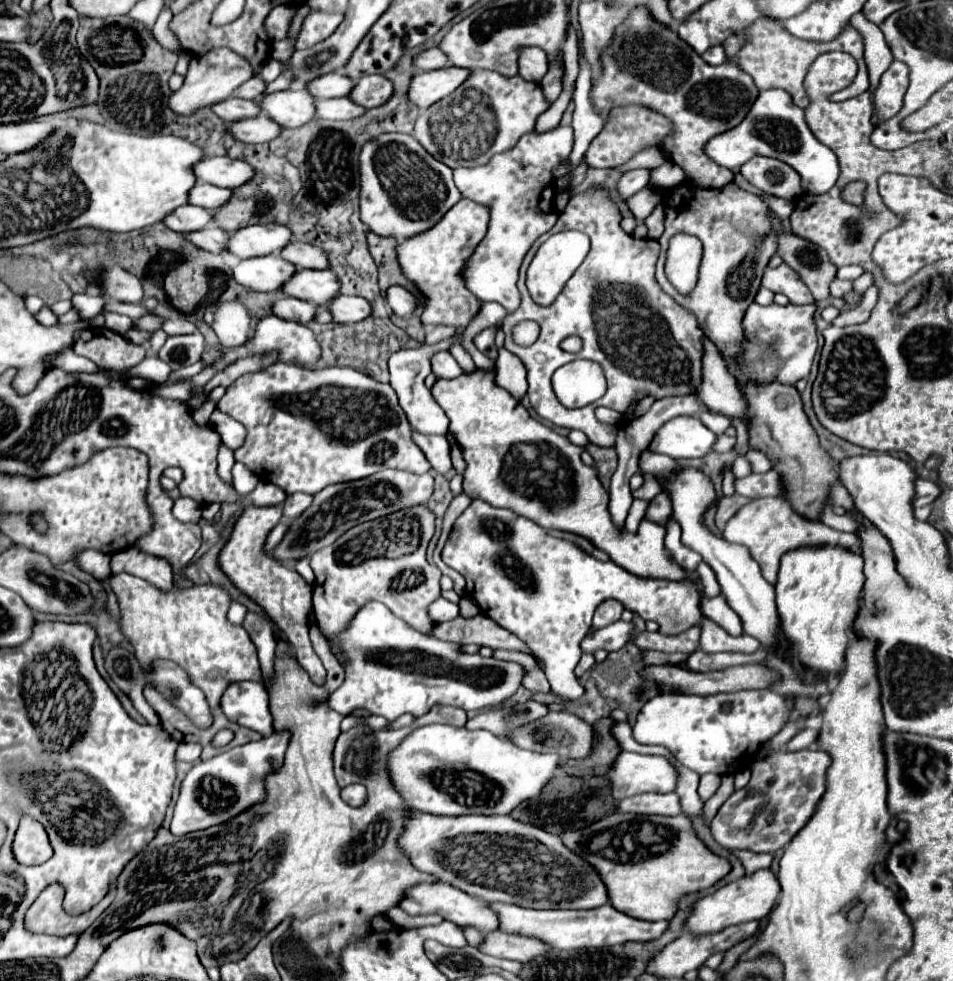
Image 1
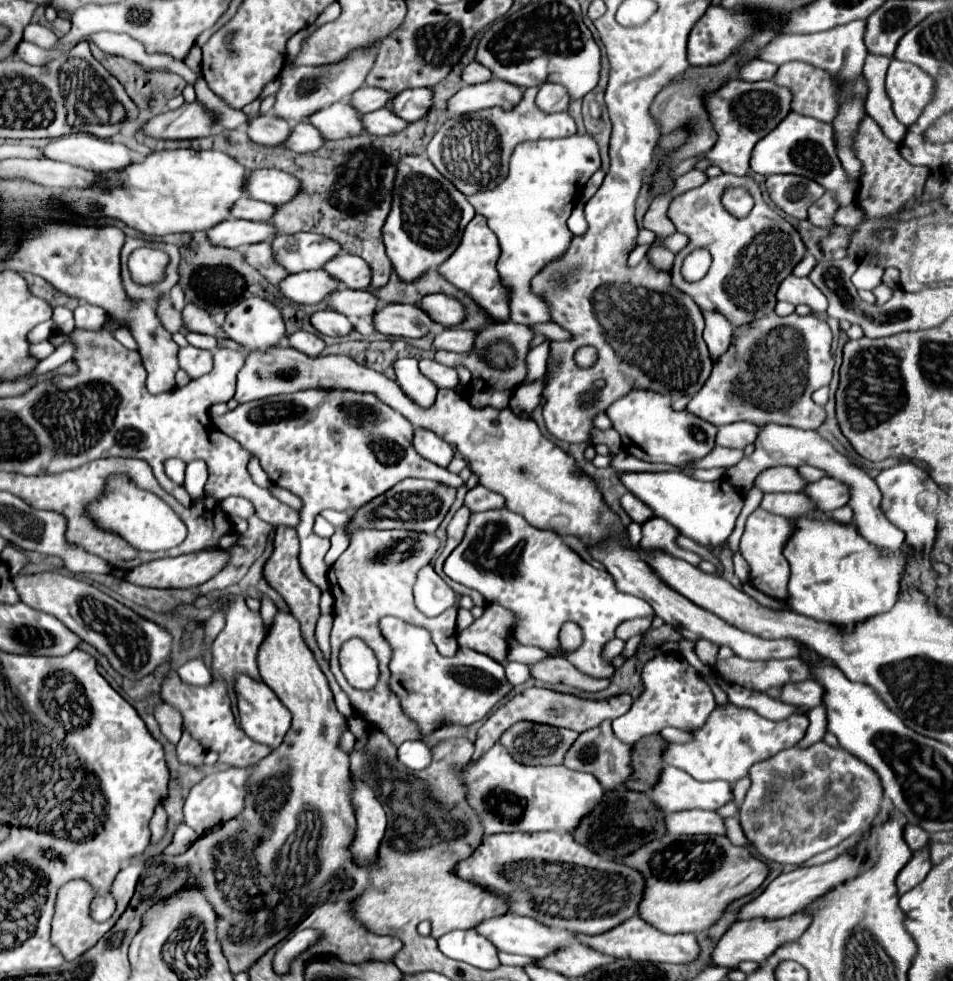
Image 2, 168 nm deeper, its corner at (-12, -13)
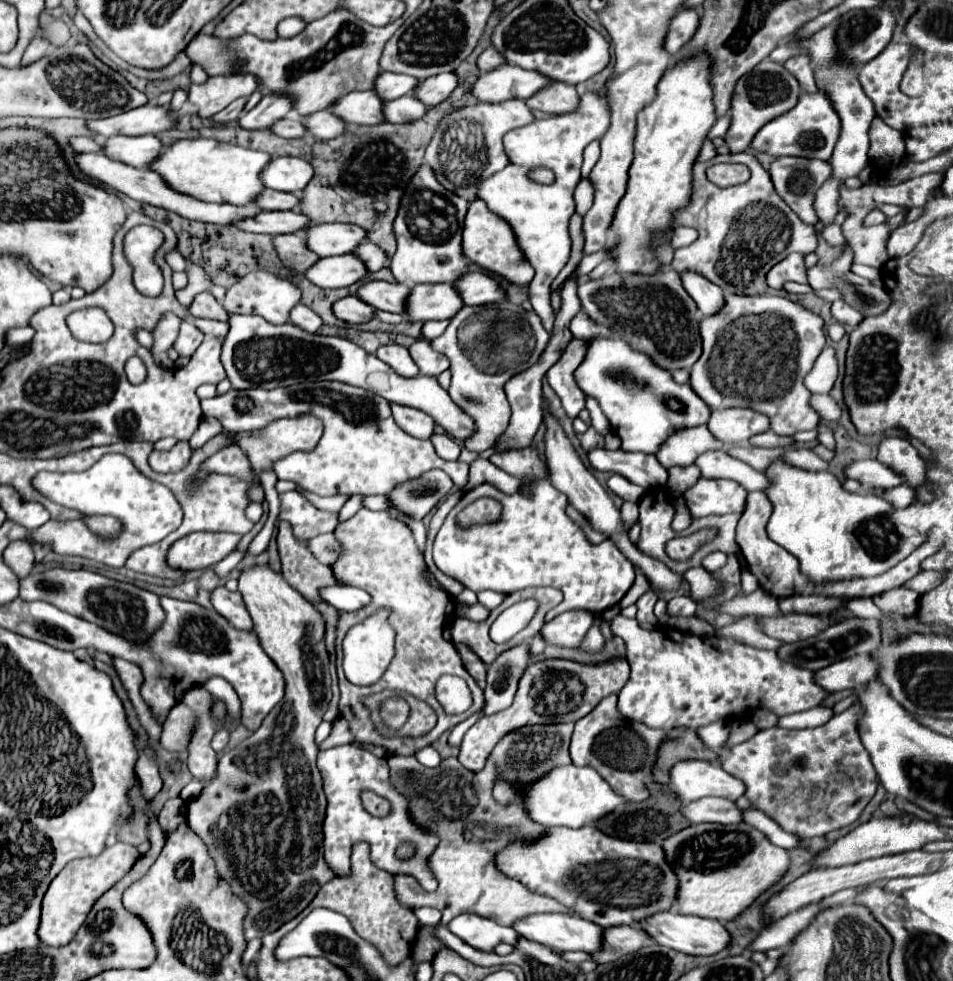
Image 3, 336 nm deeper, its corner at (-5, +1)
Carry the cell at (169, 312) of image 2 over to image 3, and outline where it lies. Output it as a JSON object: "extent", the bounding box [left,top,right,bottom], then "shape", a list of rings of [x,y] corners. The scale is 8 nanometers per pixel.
{"extent":[189,292,227,320],"shape":[[[201,292],[189,306],[189,314],[195,318],[211,318],[211,320],[227,320],[227,312],[221,302],[217,302],[211,294]]]}

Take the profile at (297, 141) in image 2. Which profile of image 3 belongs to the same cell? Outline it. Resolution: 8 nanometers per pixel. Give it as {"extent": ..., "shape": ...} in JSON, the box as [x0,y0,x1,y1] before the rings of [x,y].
{"extent":[303,110,345,140],"shape":[[[329,110],[309,114],[307,118],[303,118],[303,126],[307,126],[307,130],[319,140],[331,140],[331,138],[343,134],[343,130],[345,130],[345,122],[341,118],[337,118],[335,114],[331,114]]]}

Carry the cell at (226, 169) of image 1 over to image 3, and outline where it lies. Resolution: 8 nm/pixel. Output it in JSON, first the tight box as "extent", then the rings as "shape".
{"extent":[261,156,313,194],"shape":[[[277,156],[273,158],[261,174],[261,182],[265,188],[297,194],[307,182],[313,178],[313,168],[303,158]]]}

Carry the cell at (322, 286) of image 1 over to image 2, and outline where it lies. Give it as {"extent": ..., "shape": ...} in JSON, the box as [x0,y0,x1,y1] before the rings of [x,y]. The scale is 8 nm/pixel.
{"extent":[328,288,380,320],"shape":[[[348,288],[334,292],[334,296],[328,300],[328,304],[334,310],[342,312],[350,320],[356,320],[362,316],[374,316],[374,312],[378,310],[378,302],[380,298],[368,290],[348,290]]]}

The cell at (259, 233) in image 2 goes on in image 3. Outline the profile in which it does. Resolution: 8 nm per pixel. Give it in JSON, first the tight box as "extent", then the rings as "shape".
{"extent":[235,210,309,236],"shape":[[[285,210],[285,212],[259,212],[255,218],[243,218],[243,222],[235,222],[235,228],[275,236],[275,234],[299,232],[307,224],[309,224],[309,218],[305,218],[303,214]]]}

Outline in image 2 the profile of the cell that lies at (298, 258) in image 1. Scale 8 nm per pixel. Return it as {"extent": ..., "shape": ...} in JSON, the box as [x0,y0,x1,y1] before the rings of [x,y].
{"extent":[324,252,372,290],"shape":[[[342,252],[342,256],[338,256],[338,260],[330,260],[330,264],[326,264],[324,270],[330,272],[332,276],[338,276],[346,288],[364,290],[372,282],[370,266],[360,256],[354,256],[348,252]]]}

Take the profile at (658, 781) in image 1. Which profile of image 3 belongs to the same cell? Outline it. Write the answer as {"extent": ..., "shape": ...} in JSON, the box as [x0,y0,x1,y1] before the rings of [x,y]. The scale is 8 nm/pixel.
{"extent":[669,760,745,804],"shape":[[[709,760],[677,762],[669,772],[669,786],[683,804],[699,800],[703,796],[737,800],[745,792],[745,786],[739,778],[727,774],[721,764],[711,764]]]}

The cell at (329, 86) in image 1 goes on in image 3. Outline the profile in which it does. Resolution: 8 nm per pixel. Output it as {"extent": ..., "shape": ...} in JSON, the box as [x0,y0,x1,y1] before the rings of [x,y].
{"extent":[375,72,417,100],"shape":[[[381,72],[379,78],[375,80],[375,94],[379,94],[379,98],[383,100],[395,100],[399,96],[411,94],[413,88],[417,86],[417,78],[413,76],[405,76],[405,74],[393,74],[393,72]]]}

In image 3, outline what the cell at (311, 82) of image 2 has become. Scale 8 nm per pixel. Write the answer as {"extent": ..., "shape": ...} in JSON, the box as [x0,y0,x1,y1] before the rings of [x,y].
{"extent":[239,94,293,130],"shape":[[[265,94],[261,102],[239,120],[239,124],[247,130],[263,130],[269,128],[273,122],[285,118],[291,110],[293,106],[287,94]]]}

